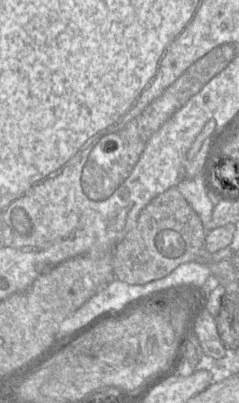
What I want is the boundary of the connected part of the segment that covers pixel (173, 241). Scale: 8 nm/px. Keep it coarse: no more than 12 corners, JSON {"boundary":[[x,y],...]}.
{"boundary":[[176,188],[117,243],[116,279],[164,278],[211,263],[207,231]]}

